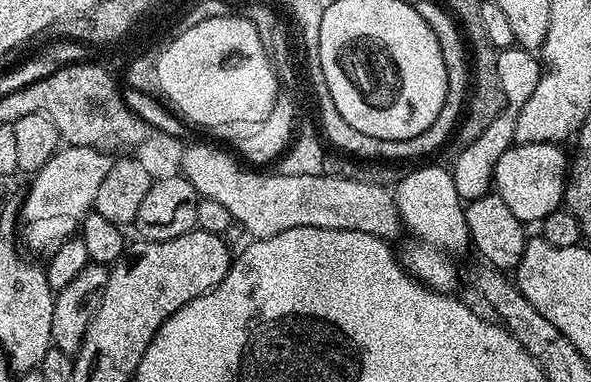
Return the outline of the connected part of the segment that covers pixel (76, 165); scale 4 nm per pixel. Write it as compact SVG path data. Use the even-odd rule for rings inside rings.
M65 145L57 150L55 156L46 160L41 170L31 175L28 195L24 198L24 206L19 207L18 214L23 223L31 224L38 218L52 218L64 214L78 214L82 217L95 207L98 188L102 180L106 180L106 172L110 172L113 162L100 162L105 153L103 149L94 146Z

